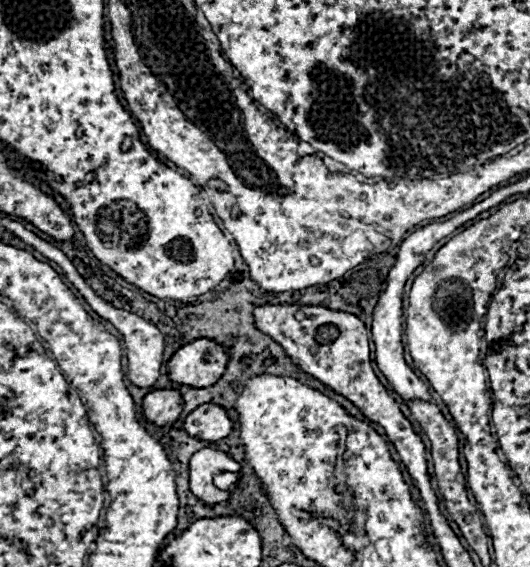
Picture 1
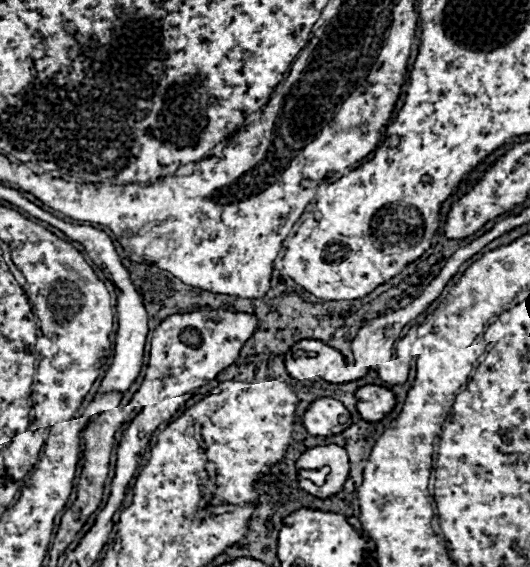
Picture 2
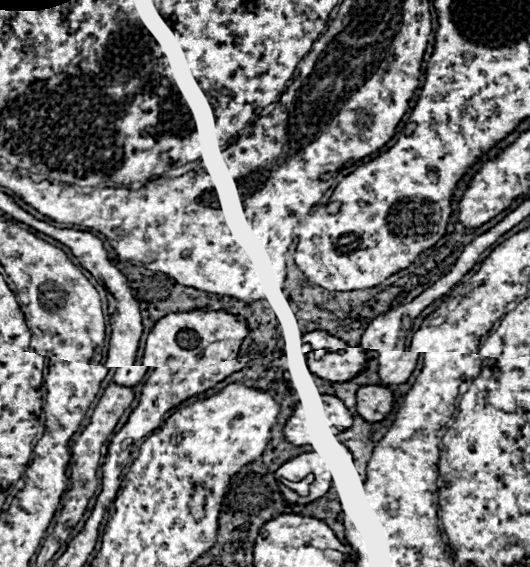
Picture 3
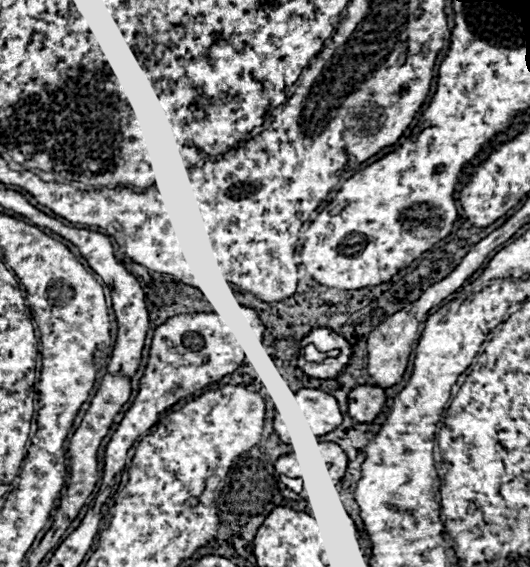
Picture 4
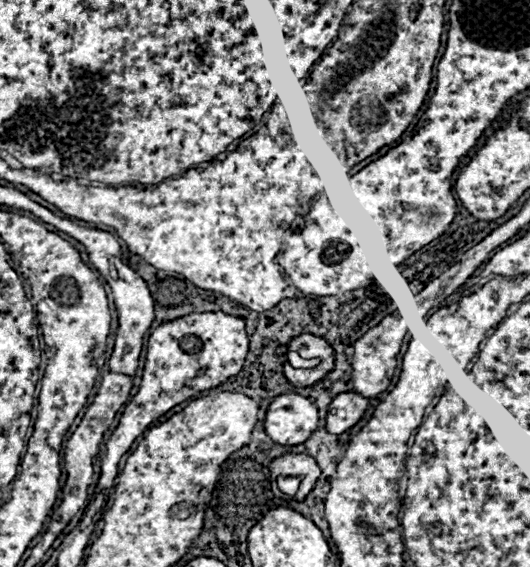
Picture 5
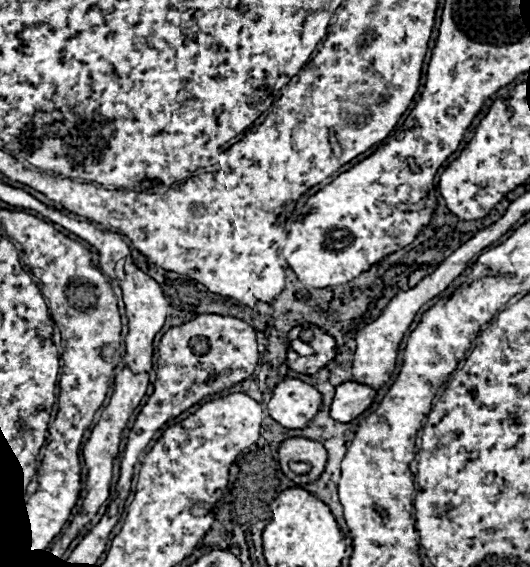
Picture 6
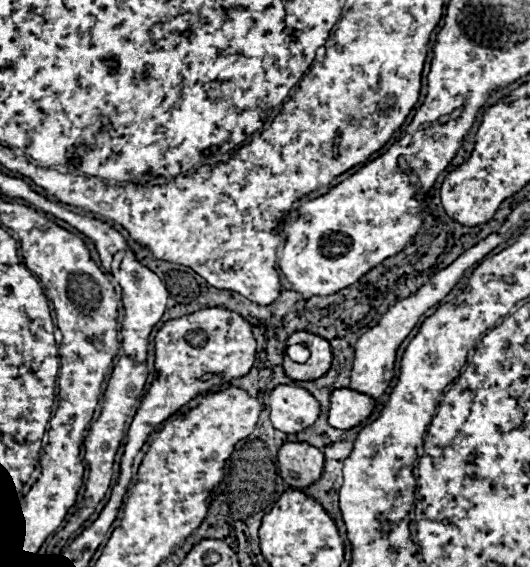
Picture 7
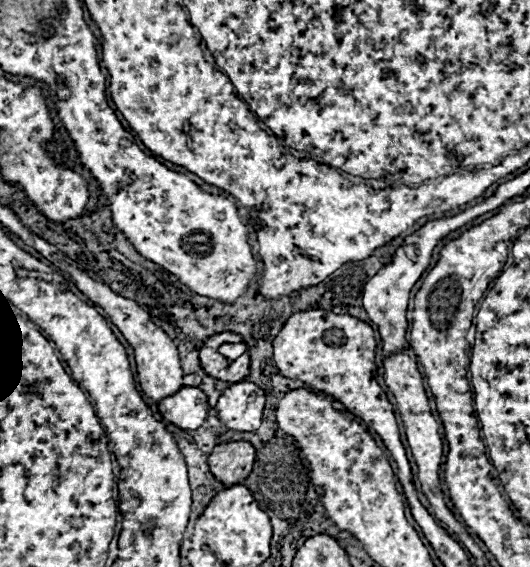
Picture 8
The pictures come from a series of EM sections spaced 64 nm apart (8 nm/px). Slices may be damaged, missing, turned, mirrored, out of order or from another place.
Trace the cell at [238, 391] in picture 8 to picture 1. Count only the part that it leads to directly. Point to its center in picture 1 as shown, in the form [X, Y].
[208, 423]

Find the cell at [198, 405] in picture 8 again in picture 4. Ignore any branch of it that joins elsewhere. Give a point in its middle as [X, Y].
[367, 401]

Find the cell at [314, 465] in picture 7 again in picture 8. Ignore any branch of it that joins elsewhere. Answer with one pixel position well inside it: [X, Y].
[229, 464]

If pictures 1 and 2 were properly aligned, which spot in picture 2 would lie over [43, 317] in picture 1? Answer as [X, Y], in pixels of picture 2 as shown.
[475, 320]

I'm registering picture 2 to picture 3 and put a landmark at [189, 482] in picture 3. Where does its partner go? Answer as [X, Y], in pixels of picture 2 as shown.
[212, 470]

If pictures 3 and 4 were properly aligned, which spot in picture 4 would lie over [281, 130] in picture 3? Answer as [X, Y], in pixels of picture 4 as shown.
[289, 131]

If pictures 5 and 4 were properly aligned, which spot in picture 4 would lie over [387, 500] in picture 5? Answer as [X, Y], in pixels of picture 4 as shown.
[420, 483]

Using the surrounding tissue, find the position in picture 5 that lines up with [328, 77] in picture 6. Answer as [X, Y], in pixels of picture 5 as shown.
[340, 78]

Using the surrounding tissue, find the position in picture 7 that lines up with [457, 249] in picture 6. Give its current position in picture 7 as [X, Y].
[458, 256]

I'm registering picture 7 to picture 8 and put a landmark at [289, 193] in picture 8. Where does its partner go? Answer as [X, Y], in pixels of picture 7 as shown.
[240, 193]

